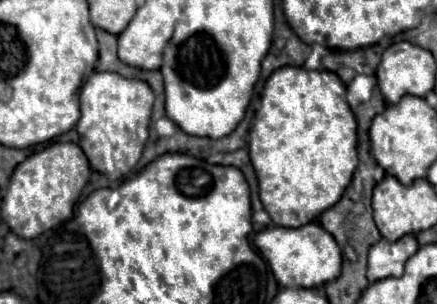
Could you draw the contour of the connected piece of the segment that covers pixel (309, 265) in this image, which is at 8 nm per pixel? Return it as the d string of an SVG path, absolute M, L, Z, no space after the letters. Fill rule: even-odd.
M306 224L300 228L266 228L254 236L254 246L268 260L274 278L284 288L318 288L340 276L342 252L332 234L320 224Z

